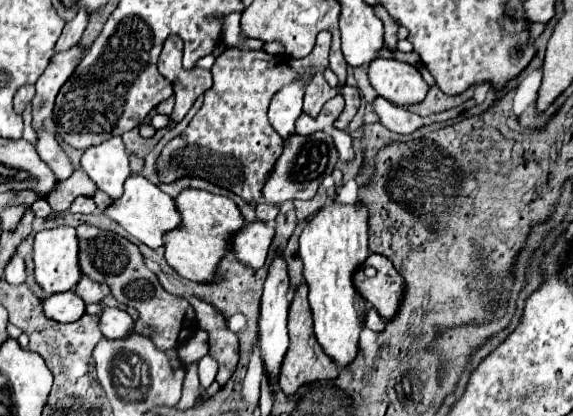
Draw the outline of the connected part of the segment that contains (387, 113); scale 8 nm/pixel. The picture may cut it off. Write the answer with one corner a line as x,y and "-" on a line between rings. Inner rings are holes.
378,97
374,101
374,111
378,113
380,123
386,129
400,133
400,135
410,135
410,133
414,133
414,131
418,131
420,127
426,125
422,117
410,113
404,107
394,107
392,103
386,103
386,99
382,99
382,97

